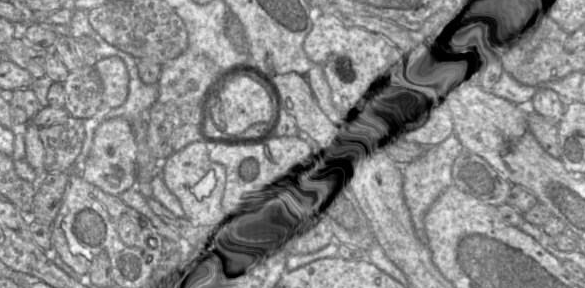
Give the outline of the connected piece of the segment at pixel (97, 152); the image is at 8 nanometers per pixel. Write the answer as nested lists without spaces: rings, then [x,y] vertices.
[[[115,117],[102,122],[95,131],[93,145],[83,167],[82,178],[103,192],[120,196],[123,192],[136,187],[136,158],[138,146],[129,121]]]

